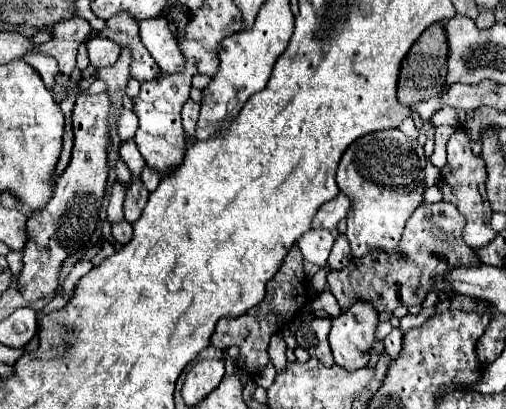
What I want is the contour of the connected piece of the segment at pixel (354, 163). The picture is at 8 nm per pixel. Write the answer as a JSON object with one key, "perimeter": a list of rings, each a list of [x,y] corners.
{"perimeter":[[[400,129],[376,131],[356,139],[340,159],[336,183],[350,199],[348,229],[352,257],[364,257],[370,251],[392,253],[404,231],[404,223],[424,201],[424,169],[412,147],[412,141]]]}

